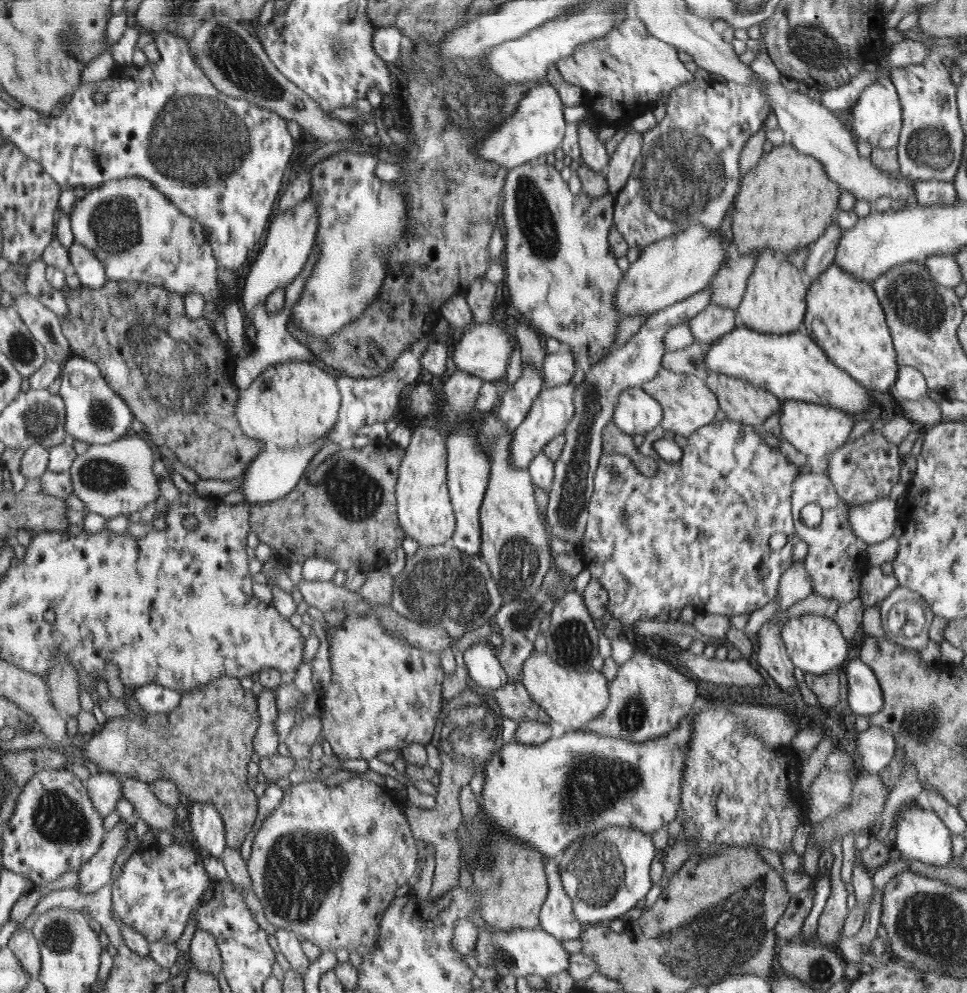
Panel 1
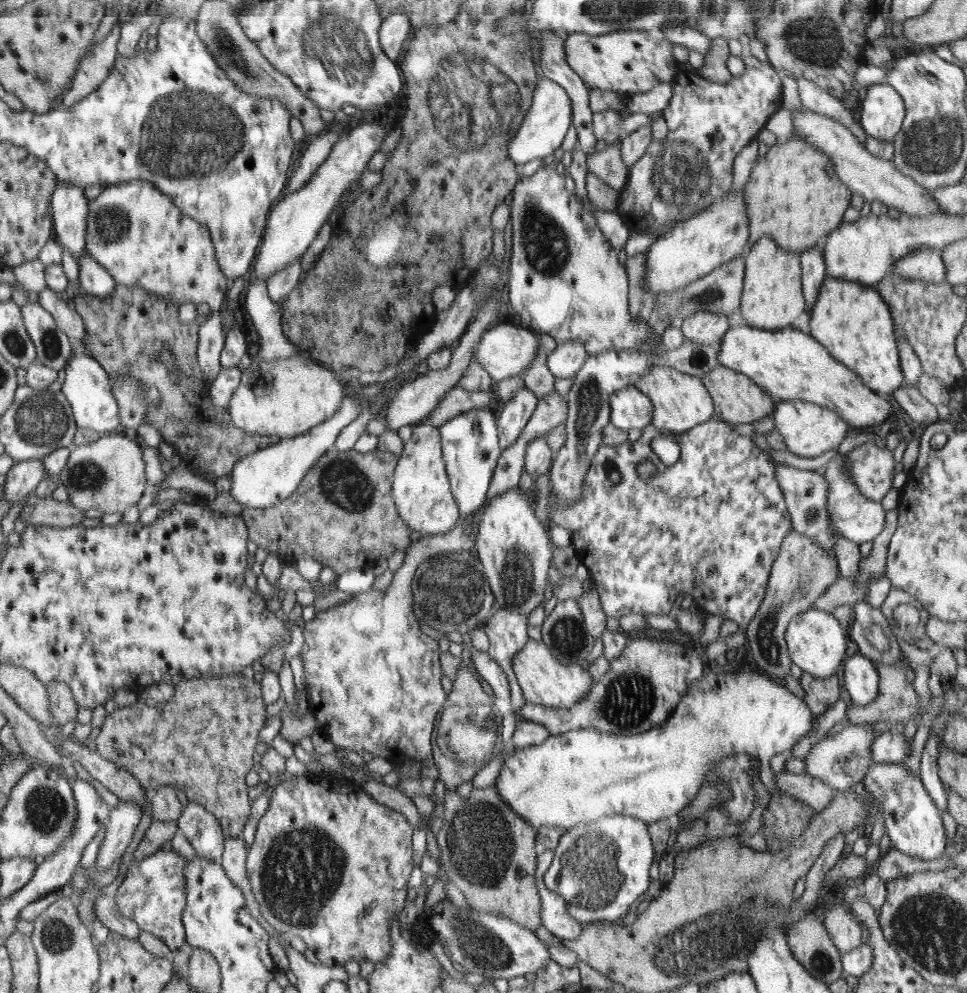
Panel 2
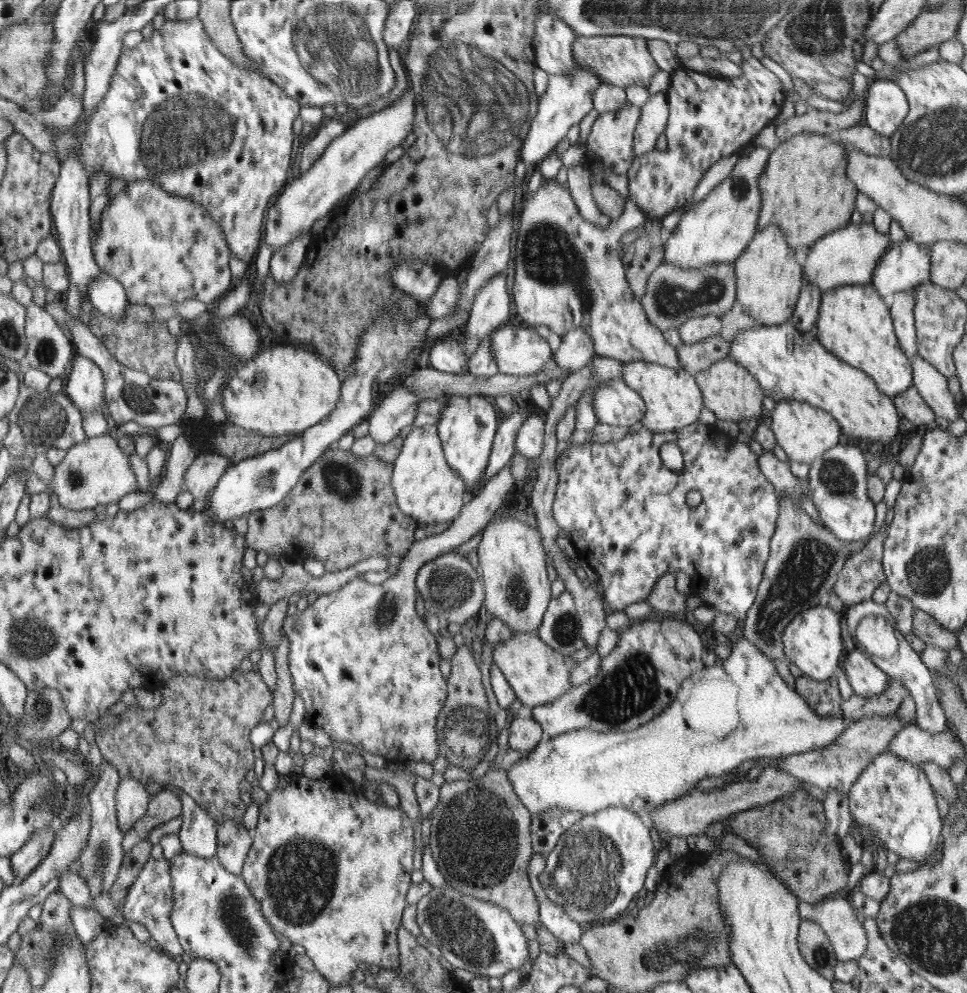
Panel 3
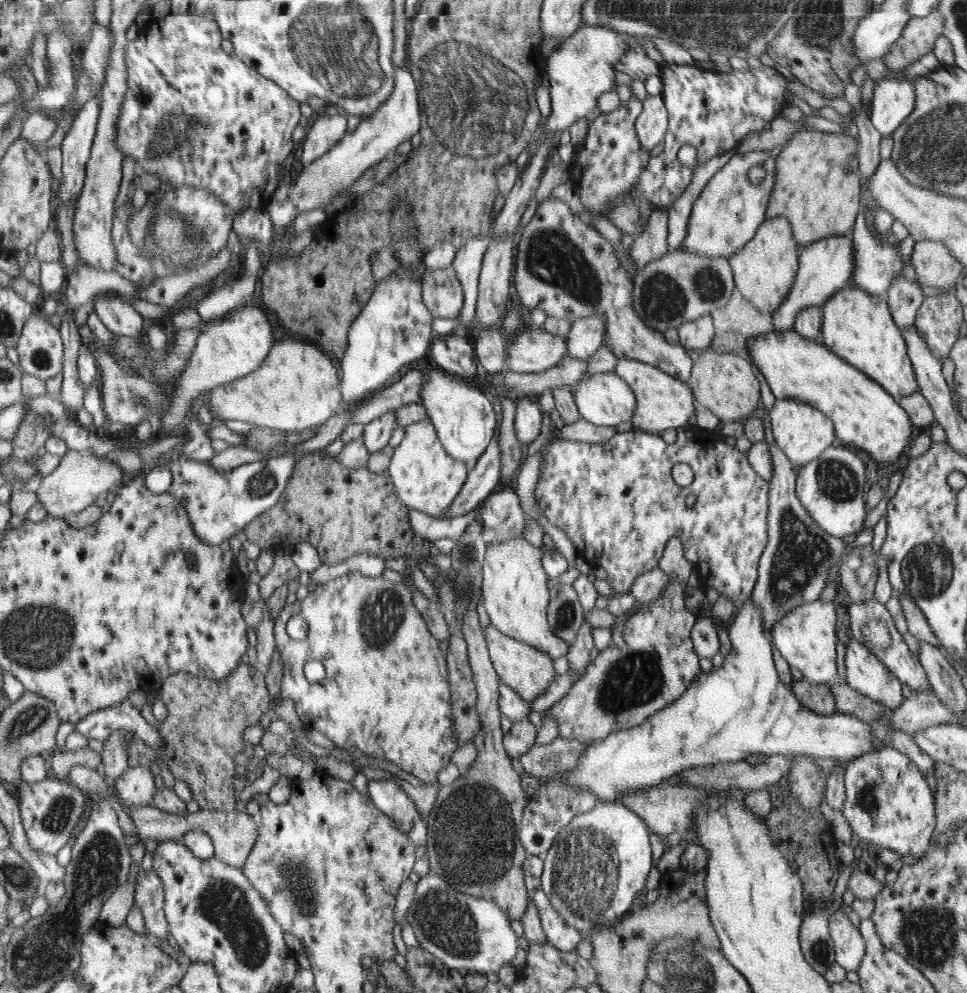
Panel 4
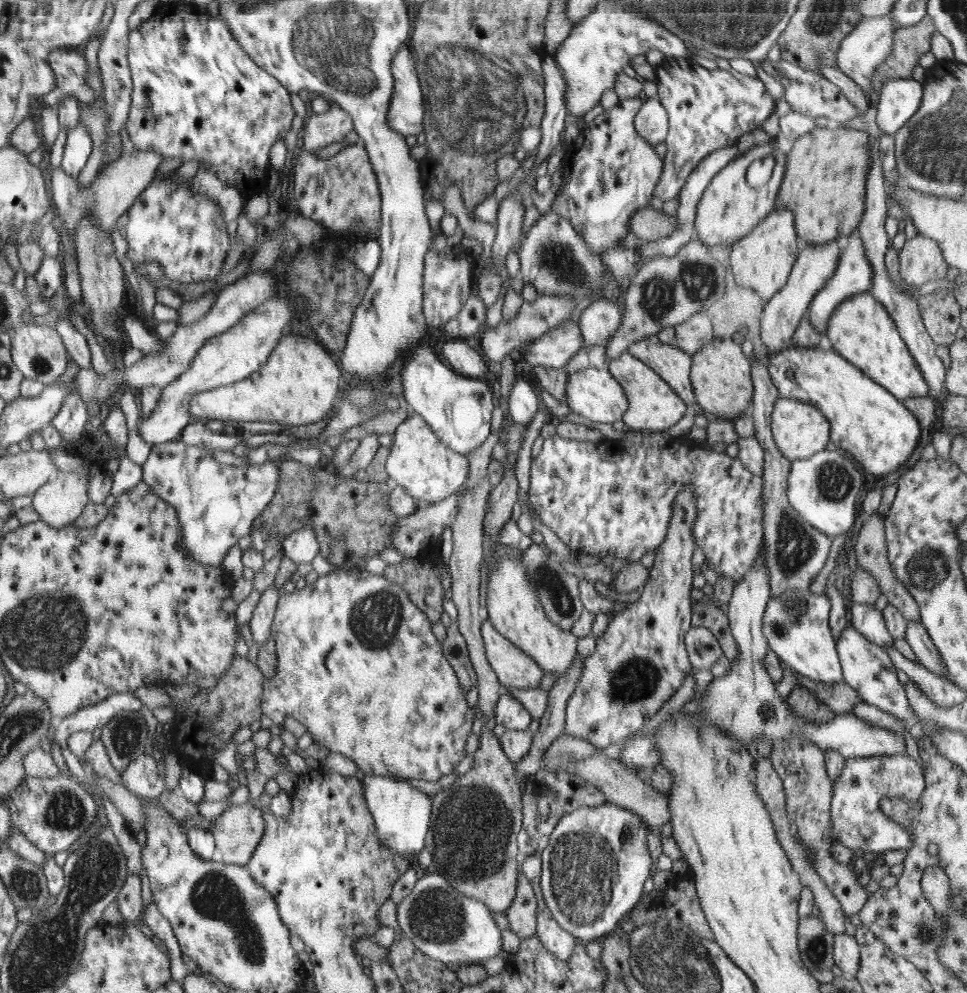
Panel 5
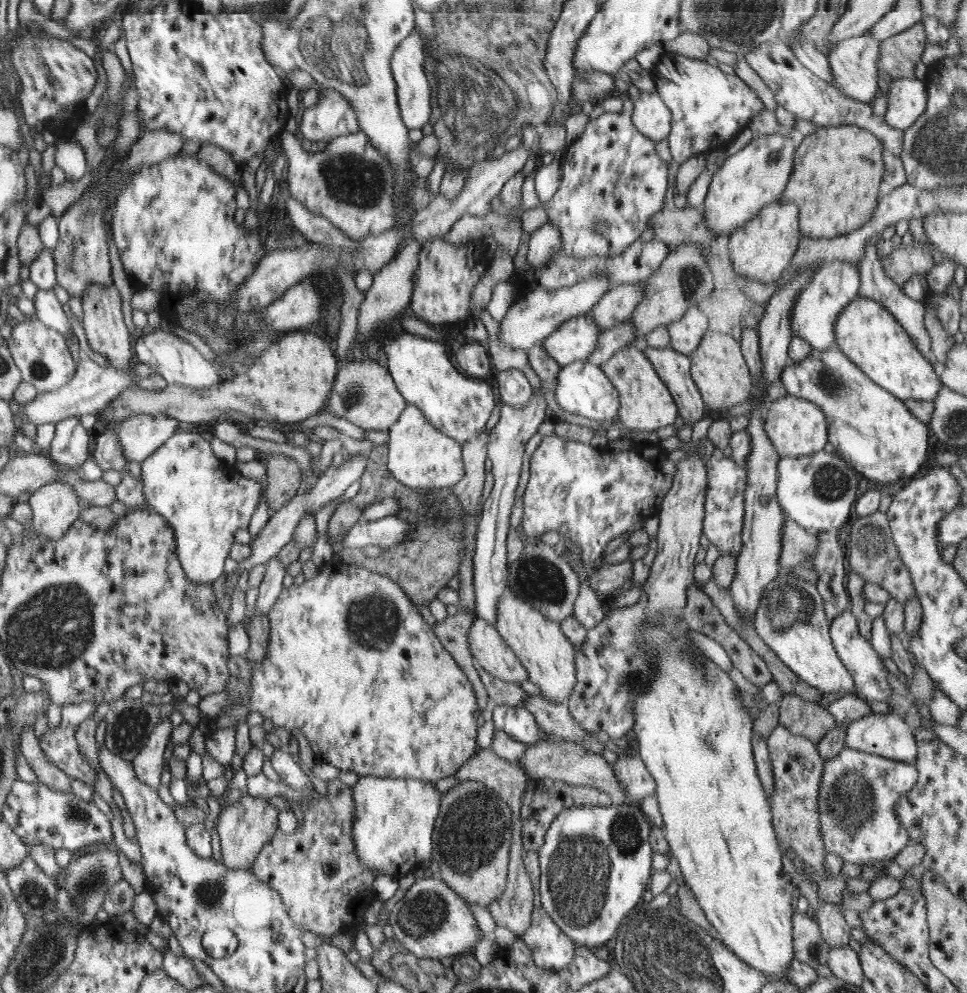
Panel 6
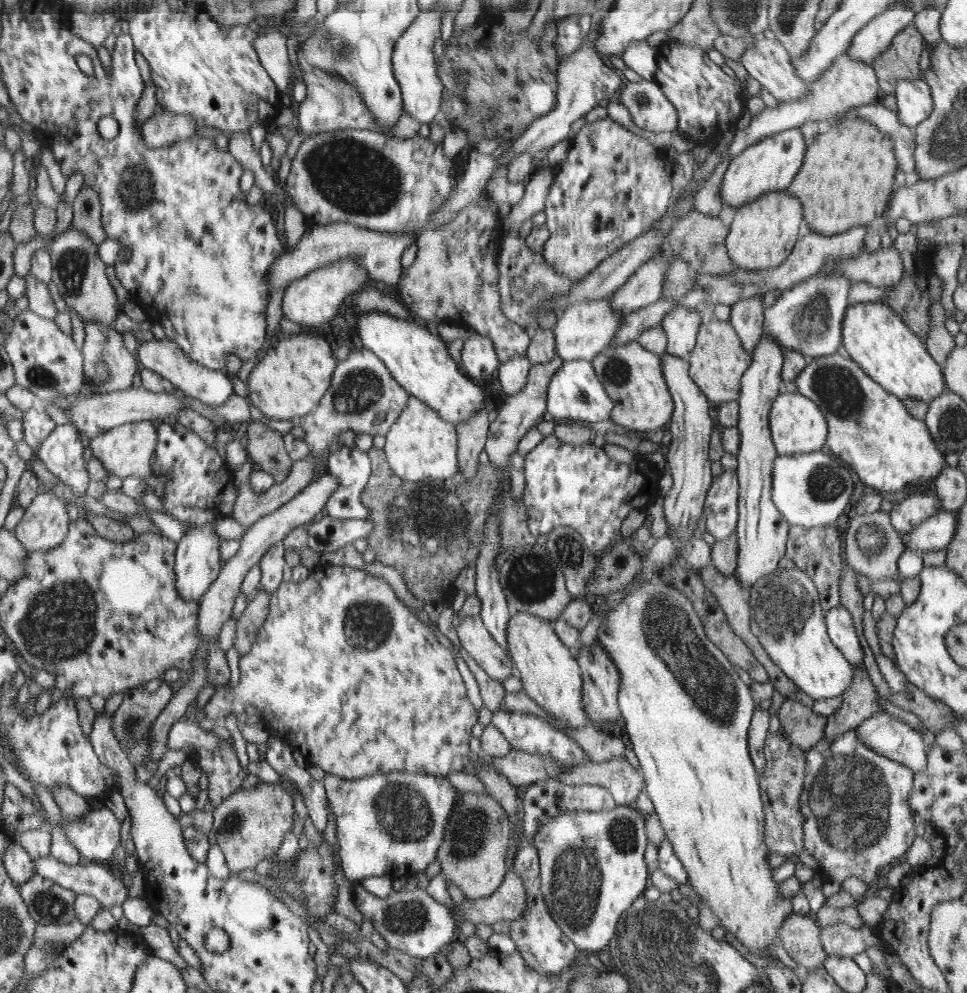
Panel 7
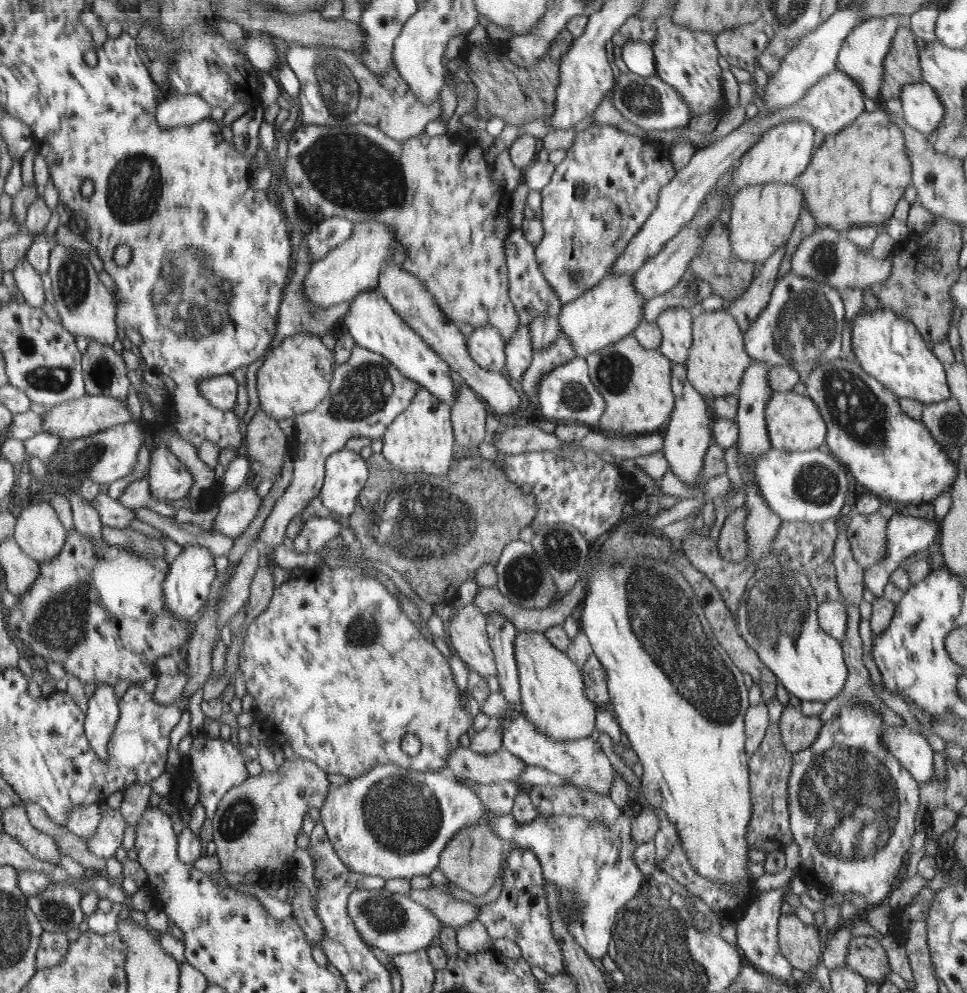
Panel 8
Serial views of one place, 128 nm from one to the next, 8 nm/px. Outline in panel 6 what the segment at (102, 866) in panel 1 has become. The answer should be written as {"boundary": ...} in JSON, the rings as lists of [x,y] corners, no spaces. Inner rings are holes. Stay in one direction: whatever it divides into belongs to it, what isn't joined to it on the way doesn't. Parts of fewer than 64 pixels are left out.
{"boundary":[[[170,719],[159,722],[150,732],[148,743],[131,761],[135,775],[150,788],[157,790],[160,786],[160,774],[164,768],[164,750],[169,743],[172,723]]]}

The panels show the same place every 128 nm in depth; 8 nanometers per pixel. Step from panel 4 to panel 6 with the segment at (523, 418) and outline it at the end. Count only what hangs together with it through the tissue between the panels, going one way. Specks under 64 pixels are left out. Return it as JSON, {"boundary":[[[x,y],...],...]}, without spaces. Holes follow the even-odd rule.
{"boundary":[[[509,368],[499,371],[497,380],[503,404],[511,408],[524,408],[530,402],[534,389],[524,372]]]}

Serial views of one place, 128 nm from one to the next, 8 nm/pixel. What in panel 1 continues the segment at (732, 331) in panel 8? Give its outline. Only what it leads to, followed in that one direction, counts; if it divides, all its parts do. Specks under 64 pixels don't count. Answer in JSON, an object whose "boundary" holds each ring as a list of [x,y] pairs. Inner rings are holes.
{"boundary":[[[709,371],[706,383],[719,396],[720,406],[730,420],[761,426],[770,414],[781,410],[777,396],[747,380]]]}

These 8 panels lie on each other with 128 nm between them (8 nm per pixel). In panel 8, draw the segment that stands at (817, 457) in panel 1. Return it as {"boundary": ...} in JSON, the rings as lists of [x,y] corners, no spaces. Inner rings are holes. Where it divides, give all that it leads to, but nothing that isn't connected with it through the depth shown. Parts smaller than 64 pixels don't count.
{"boundary":[[[791,389],[775,392],[767,403],[766,419],[773,448],[787,452],[805,452],[818,449],[824,444],[827,424],[809,396],[800,395]]]}

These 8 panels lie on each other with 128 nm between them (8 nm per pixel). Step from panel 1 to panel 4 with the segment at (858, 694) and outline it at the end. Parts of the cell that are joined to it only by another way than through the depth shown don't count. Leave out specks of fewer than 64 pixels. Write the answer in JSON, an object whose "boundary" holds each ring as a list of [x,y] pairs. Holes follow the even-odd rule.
{"boundary":[[[852,637],[846,645],[847,683],[892,712],[902,704],[902,683],[869,651],[869,646]]]}

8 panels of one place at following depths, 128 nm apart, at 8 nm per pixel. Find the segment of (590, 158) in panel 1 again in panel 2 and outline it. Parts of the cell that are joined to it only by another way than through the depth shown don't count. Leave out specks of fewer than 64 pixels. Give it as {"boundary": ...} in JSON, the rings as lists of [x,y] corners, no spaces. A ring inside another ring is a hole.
{"boundary":[[[542,30],[541,31],[542,47],[537,58],[537,62],[540,63],[542,74],[550,80],[555,81],[556,84],[563,85],[571,97],[572,105],[574,106],[574,128],[576,129],[578,147],[585,152],[588,156],[595,152],[594,145],[597,142],[597,138],[593,133],[593,117],[594,113],[589,105],[590,93],[586,91],[584,80],[578,75],[578,73],[571,68],[571,65],[567,63],[567,38],[557,34],[554,30]]]}

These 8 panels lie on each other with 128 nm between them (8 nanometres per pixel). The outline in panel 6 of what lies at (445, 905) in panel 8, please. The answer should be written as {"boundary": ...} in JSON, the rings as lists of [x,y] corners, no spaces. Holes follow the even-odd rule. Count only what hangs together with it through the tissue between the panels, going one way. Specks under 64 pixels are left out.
{"boundary":[[[489,748],[481,749],[480,752],[476,753],[476,756],[473,756],[472,760],[468,760],[468,764],[463,764],[463,766],[454,773],[454,777],[459,778],[461,781],[473,780],[483,782],[488,788],[498,792],[499,796],[507,801],[513,810],[514,839],[511,844],[510,874],[508,875],[507,887],[498,899],[493,900],[492,904],[486,907],[489,908],[498,926],[508,928],[514,935],[524,935],[531,923],[533,900],[536,895],[523,861],[524,852],[521,839],[521,820],[519,817],[521,813],[521,800],[525,793],[525,786],[528,783],[527,772],[518,762],[507,762],[503,758],[500,758],[492,748]]]}

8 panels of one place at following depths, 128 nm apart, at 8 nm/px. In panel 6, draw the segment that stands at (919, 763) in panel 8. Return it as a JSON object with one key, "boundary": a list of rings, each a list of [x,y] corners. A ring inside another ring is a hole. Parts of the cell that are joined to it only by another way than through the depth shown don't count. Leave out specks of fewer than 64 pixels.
{"boundary":[[[872,712],[870,716],[850,721],[845,731],[846,736],[843,745],[852,750],[876,754],[887,759],[907,763],[914,762],[916,758],[917,745],[916,739],[914,739],[914,732],[910,730],[910,726],[903,721],[900,715],[893,712],[883,715]]]}

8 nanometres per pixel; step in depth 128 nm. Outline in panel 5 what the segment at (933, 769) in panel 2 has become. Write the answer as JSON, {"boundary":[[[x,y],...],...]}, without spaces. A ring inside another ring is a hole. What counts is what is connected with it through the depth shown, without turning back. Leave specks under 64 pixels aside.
{"boundary":[[[852,603],[848,608],[851,624],[870,642],[886,652],[889,646],[895,644],[895,638],[888,632],[882,612],[874,605]]]}

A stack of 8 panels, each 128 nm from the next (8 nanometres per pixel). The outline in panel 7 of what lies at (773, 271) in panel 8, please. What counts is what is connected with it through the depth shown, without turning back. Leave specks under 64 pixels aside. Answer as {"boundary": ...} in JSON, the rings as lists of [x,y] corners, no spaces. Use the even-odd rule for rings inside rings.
{"boundary":[[[759,294],[754,298],[738,300],[731,305],[730,322],[735,327],[739,339],[743,340],[743,347],[747,352],[753,352],[756,345],[763,337],[764,328],[764,307],[762,298],[764,294]]]}

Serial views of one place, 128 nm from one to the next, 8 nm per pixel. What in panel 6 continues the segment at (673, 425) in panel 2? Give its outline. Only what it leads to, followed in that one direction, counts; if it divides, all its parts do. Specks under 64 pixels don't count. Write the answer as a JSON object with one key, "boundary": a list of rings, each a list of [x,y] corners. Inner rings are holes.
{"boundary":[[[628,344],[628,346],[616,351],[607,361],[600,364],[600,368],[606,373],[612,384],[619,391],[619,400],[622,406],[619,408],[618,418],[624,427],[632,430],[648,431],[658,430],[662,426],[674,424],[678,418],[679,408],[666,390],[666,385],[641,344]]]}

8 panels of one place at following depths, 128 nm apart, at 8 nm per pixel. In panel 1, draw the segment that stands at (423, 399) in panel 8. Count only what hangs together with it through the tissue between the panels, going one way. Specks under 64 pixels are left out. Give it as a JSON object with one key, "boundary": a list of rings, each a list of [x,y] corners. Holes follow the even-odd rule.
{"boundary":[[[420,422],[414,427],[407,456],[399,469],[395,496],[398,501],[400,527],[420,546],[438,546],[455,534],[457,520],[447,488],[447,446],[434,424]]]}

